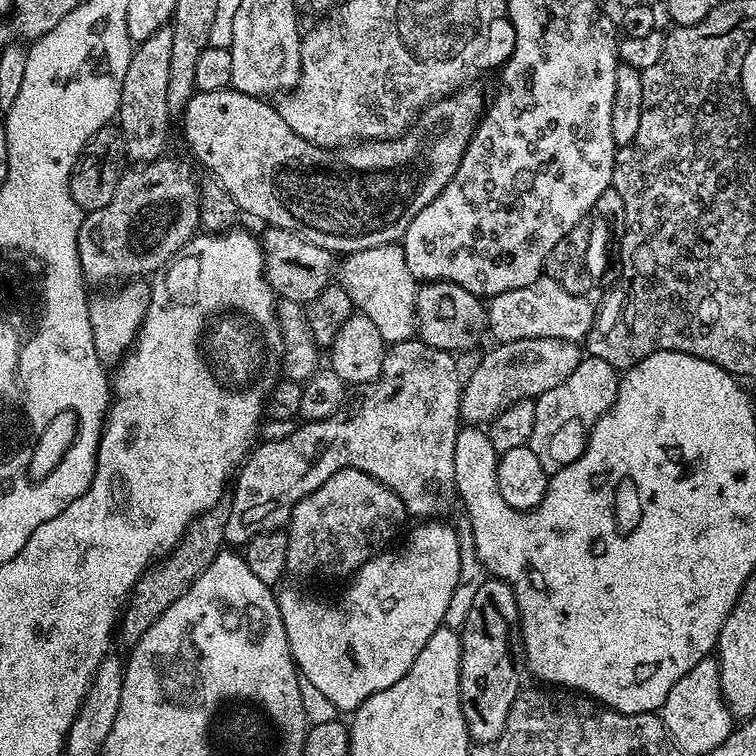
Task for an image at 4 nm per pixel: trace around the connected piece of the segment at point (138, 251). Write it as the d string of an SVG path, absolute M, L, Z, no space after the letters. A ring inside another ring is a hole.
M168 159L151 160L149 164L129 167L108 205L85 215L78 234L78 254L80 269L89 285L123 281L125 278L148 278L151 272L159 273L197 235L200 228L198 183L178 161Z

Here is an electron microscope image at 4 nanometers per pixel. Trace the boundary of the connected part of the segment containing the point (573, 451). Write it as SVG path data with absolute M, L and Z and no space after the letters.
M585 355L565 380L554 390L546 390L546 394L536 397L534 403L534 430L530 434L527 447L534 450L538 462L548 473L557 472L570 462L577 460L588 445L588 435L592 428L611 410L616 401L621 373L610 362L602 362L602 358Z

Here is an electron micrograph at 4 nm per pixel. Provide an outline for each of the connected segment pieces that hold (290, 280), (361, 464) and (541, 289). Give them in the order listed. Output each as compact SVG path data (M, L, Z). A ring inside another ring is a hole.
M268 226L265 229L264 236L259 237L259 242L264 250L264 276L268 279L269 286L280 300L308 305L333 283L333 253L322 246L314 246L314 242L306 242L306 238L285 228Z
M419 338L403 340L400 344L393 344L385 351L384 370L381 376L378 377L373 384L363 385L363 387L357 391L360 393L358 393L353 400L351 397L351 399L345 403L344 407L337 410L330 418L309 420L301 423L294 430L294 434L290 434L290 438L264 440L263 442L257 443L254 450L248 453L244 463L240 465L238 475L234 480L234 487L230 492L228 517L226 518L226 534L224 535L225 541L232 546L243 546L250 542L250 538L254 538L254 534L258 534L259 532L274 532L283 529L285 525L287 525L288 519L292 517L292 511L298 501L309 496L314 490L318 490L318 486L322 486L322 482L326 482L326 478L330 478L336 472L341 472L347 468L357 468L366 474L370 474L375 480L381 480L394 494L398 494L398 498L404 503L405 513L412 515L413 512L414 515L420 516L416 518L443 517L443 512L451 506L452 500L454 504L454 501L457 499L456 483L454 482L454 442L462 427L462 421L460 419L462 372L460 376L459 370L456 369L456 360L457 357L453 355L453 353L438 350L434 346L425 344L424 341Z
M541 275L530 286L518 286L518 290L506 290L487 301L488 332L493 341L509 344L526 338L558 338L559 340L583 341L598 315L587 295L570 294L562 290L558 282Z

